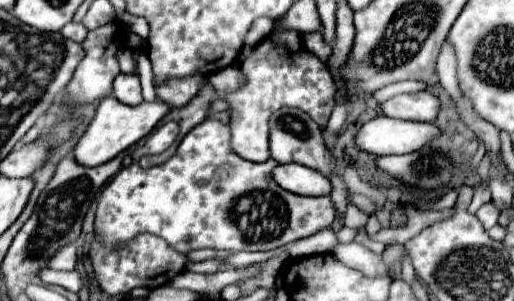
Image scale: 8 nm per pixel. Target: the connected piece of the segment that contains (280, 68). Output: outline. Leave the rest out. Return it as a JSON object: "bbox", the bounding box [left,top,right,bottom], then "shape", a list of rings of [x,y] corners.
{"bbox":[226,31,336,163],"shape":[[[272,31],[240,65],[246,75],[246,85],[240,91],[226,93],[230,101],[230,147],[232,151],[248,161],[262,163],[270,159],[268,149],[268,117],[280,107],[296,107],[314,117],[320,129],[326,127],[328,117],[334,109],[336,83],[330,69],[302,47],[300,33],[296,31]]]}

